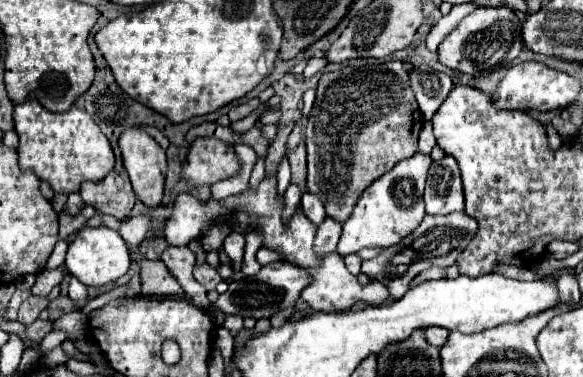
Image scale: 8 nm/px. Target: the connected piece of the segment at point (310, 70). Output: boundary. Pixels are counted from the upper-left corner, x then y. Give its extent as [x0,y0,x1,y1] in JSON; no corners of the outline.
[303,58,327,78]

